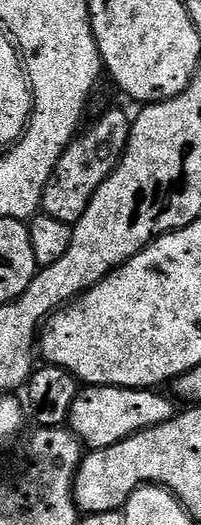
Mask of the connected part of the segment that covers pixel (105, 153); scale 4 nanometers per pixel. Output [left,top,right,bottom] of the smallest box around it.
[42,111,132,225]

